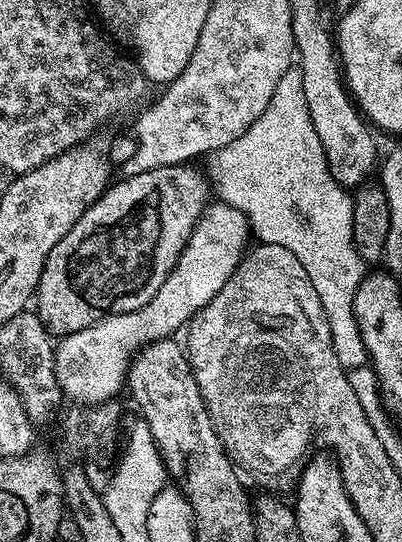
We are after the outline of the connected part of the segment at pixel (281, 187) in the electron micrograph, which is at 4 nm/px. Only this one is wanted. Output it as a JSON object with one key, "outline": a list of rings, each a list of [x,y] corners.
{"outline":[[[292,66],[284,78],[280,78],[280,86],[276,86],[276,94],[272,94],[268,110],[264,110],[264,114],[260,114],[260,118],[256,118],[256,122],[252,122],[252,126],[248,126],[240,138],[211,152],[208,162],[208,176],[216,185],[216,194],[221,203],[239,208],[250,222],[251,233],[259,236],[257,239],[261,243],[292,250],[292,254],[300,258],[300,266],[308,270],[308,278],[312,278],[312,286],[316,286],[316,294],[320,294],[320,306],[324,306],[324,314],[332,330],[332,346],[342,367],[351,370],[365,365],[368,360],[366,347],[354,313],[356,290],[364,279],[364,261],[356,250],[352,234],[354,196],[338,184],[330,173],[324,146],[320,146],[320,134],[316,134],[316,126],[312,124],[302,73],[297,67]]]}

